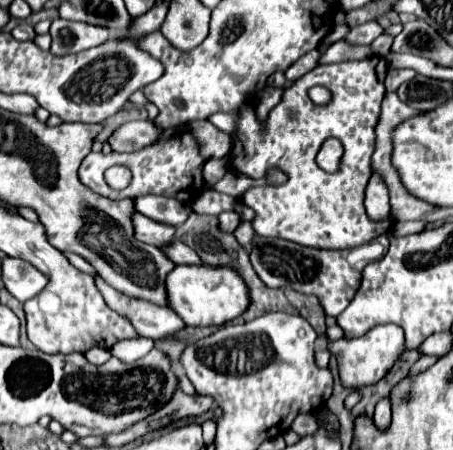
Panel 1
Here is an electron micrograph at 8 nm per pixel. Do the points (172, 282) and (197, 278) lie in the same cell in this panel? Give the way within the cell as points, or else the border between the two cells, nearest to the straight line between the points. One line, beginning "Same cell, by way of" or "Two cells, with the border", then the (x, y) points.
Same cell, by way of (184, 274)

